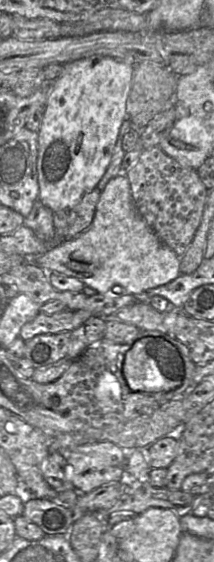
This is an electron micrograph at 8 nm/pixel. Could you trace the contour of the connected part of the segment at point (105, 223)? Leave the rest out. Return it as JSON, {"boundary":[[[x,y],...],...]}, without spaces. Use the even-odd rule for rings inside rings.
{"boundary":[[[121,175],[111,179],[101,191],[93,222],[85,232],[73,239],[62,240],[42,255],[25,258],[25,262],[34,262],[49,273],[57,272],[74,277],[100,294],[106,294],[113,287],[121,286],[127,294],[142,296],[150,289],[170,283],[181,274],[181,257],[163,244],[147,224],[133,202],[127,177]]]}

